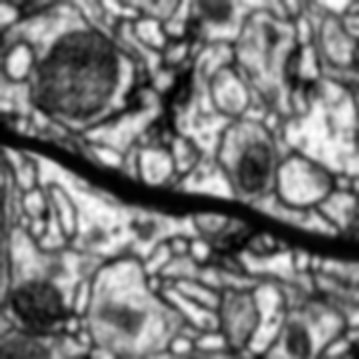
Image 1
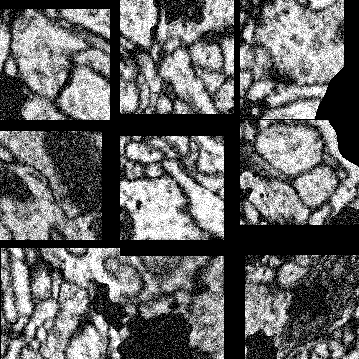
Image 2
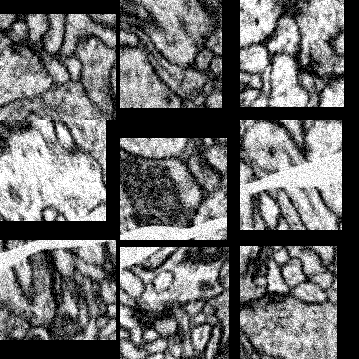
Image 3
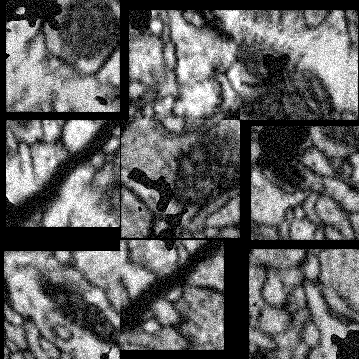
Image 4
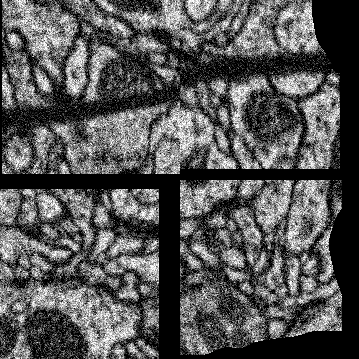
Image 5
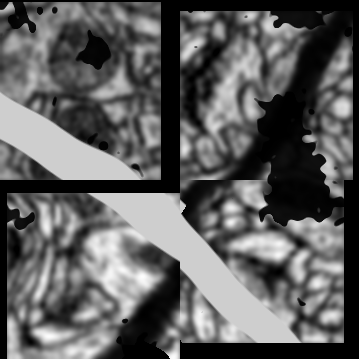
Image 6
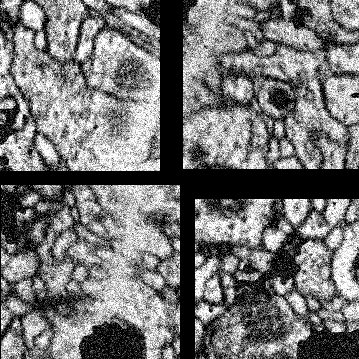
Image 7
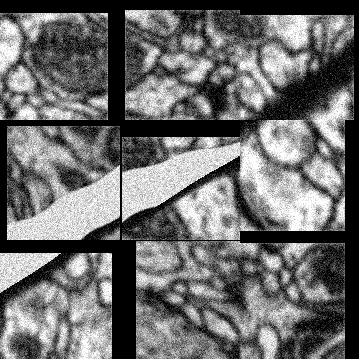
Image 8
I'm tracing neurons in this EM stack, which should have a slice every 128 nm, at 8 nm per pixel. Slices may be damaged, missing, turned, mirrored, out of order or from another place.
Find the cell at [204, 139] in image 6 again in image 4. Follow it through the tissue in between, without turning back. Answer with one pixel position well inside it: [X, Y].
[315, 15]

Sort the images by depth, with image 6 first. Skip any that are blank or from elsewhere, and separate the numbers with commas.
6, 1, 8, 4, 2, 3, 7, 5

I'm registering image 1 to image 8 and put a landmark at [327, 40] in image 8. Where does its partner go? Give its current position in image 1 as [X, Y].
[304, 20]

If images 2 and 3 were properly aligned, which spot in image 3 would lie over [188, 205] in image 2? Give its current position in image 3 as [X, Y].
[251, 204]

